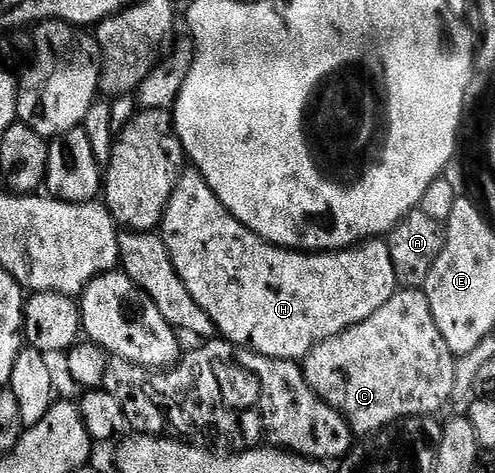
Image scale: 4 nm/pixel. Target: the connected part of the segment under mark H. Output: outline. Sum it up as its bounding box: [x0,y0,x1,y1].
[160,167,400,362]

